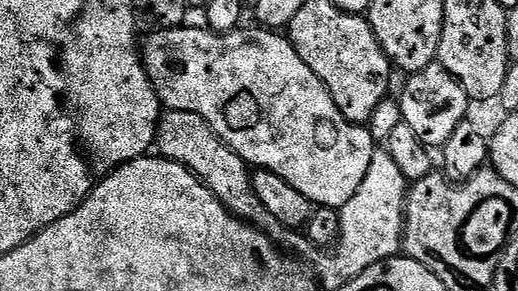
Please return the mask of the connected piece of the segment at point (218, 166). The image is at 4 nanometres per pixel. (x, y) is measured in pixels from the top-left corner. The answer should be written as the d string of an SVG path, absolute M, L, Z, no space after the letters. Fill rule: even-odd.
M165 110L157 120L155 137L157 137L156 153L175 164L185 166L190 174L200 178L202 183L208 186L213 197L217 198L230 214L234 214L242 222L260 228L270 236L276 235L279 224L263 208L263 204L259 204L259 198L253 191L250 167L222 144L201 116L195 116L195 112Z

